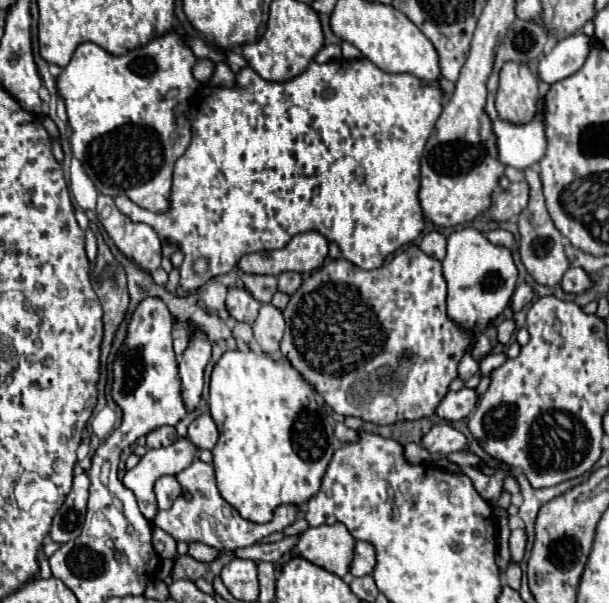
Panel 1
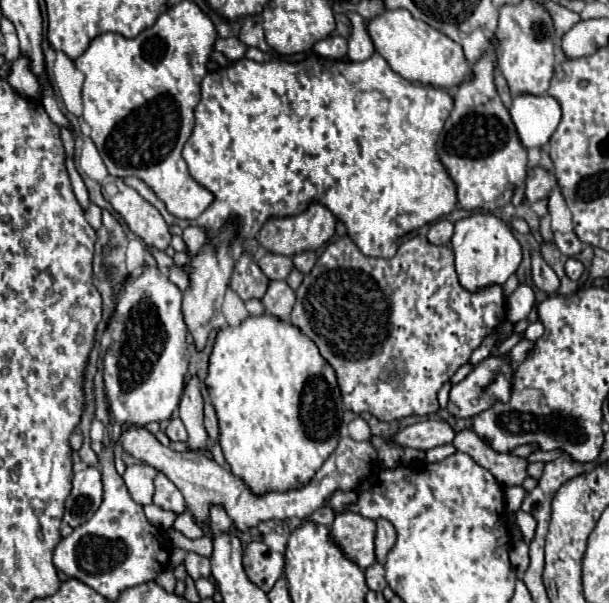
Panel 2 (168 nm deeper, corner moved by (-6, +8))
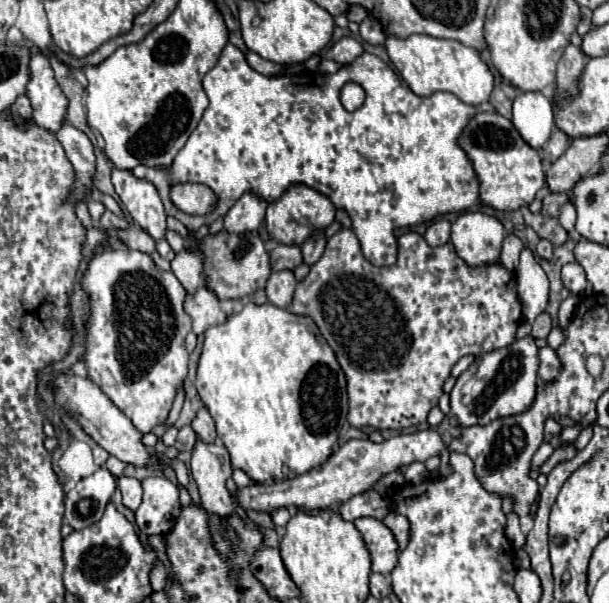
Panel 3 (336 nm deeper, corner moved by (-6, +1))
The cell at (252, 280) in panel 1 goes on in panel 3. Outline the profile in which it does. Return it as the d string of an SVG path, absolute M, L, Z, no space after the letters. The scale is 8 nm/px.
M278 245L270 253L270 265L272 271L282 271L282 269L296 269L302 263L302 251L300 245Z

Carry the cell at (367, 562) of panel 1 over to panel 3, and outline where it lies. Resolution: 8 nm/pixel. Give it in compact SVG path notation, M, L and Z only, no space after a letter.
M390 511L386 517L384 517L384 523L392 529L398 545L400 545L400 551L408 545L408 539L410 539L410 521L406 521L406 517L402 517L400 513L394 513Z

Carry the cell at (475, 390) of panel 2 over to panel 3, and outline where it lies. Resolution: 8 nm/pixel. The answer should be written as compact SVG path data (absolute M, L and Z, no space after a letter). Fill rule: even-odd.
M526 335L522 339L516 339L514 343L502 347L502 349L494 349L490 353L484 353L480 357L474 359L474 363L470 365L468 371L464 371L458 379L456 379L456 385L450 393L450 425L454 427L474 427L474 425L488 425L496 419L502 419L502 417L510 417L510 415L518 415L518 413L524 413L534 397L536 397L536 379L538 379L538 347L534 343L534 337L532 335ZM466 381L474 381L472 385L472 391L470 391L470 397L472 401L468 405L462 403L462 387Z

